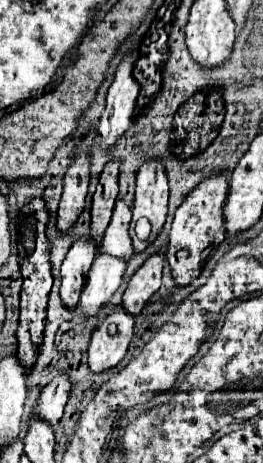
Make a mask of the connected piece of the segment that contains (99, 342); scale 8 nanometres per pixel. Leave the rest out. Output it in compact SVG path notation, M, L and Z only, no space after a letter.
M118 306L114 314L102 320L102 324L92 334L88 348L88 364L94 374L100 374L120 364L132 340L132 328L134 318L126 314L122 306Z

